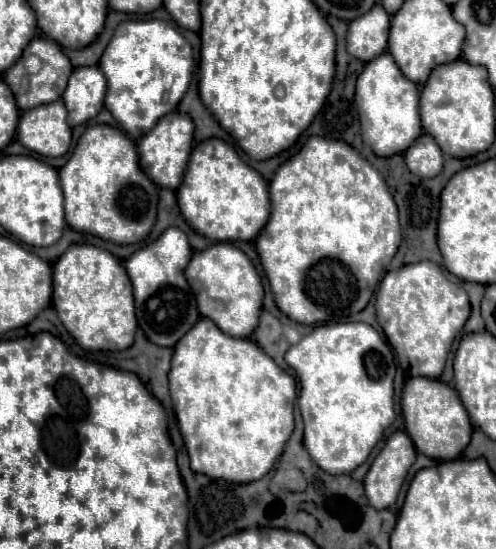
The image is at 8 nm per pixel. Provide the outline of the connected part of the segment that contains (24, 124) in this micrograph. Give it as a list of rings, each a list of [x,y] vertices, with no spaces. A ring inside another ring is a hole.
[[[62,100],[22,112],[18,124],[18,142],[45,157],[64,156],[72,142],[72,130],[66,116],[68,112]]]

